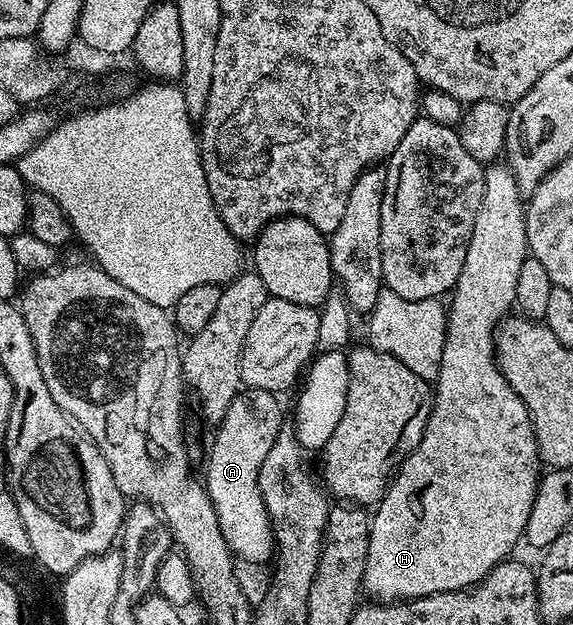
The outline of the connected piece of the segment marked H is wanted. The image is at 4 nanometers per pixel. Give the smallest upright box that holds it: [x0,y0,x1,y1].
[363,164,541,602]

